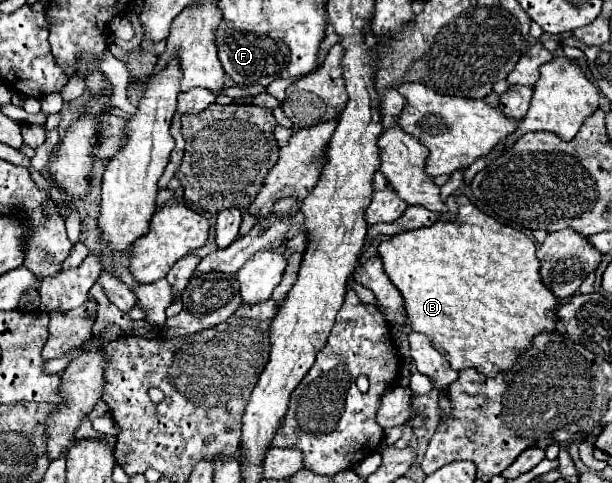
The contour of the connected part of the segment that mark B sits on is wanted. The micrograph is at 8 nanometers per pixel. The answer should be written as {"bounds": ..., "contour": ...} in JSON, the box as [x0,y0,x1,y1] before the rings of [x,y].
{"bounds":[377,196,557,376],"contour":[[[457,196],[457,216],[453,222],[435,222],[427,228],[419,228],[419,230],[407,230],[403,234],[395,234],[391,236],[387,242],[381,242],[377,252],[379,252],[379,258],[383,262],[383,268],[385,268],[385,274],[389,276],[389,280],[395,284],[395,288],[401,292],[403,296],[403,302],[405,302],[405,314],[407,314],[407,320],[409,320],[409,328],[413,332],[421,332],[425,334],[431,344],[435,348],[441,350],[441,354],[447,358],[447,362],[455,368],[455,370],[461,370],[461,368],[477,368],[481,374],[485,376],[495,376],[497,372],[503,372],[507,368],[511,368],[515,364],[515,354],[519,354],[521,350],[525,350],[527,346],[531,346],[531,338],[543,330],[555,330],[555,320],[549,318],[545,314],[545,310],[555,310],[557,308],[557,298],[551,296],[551,292],[547,292],[547,288],[543,286],[541,282],[541,276],[539,276],[539,260],[535,256],[535,244],[519,230],[511,228],[511,226],[505,226],[505,224],[499,224],[495,218],[491,216],[485,216],[481,210],[477,210],[471,200],[467,196]]]}

